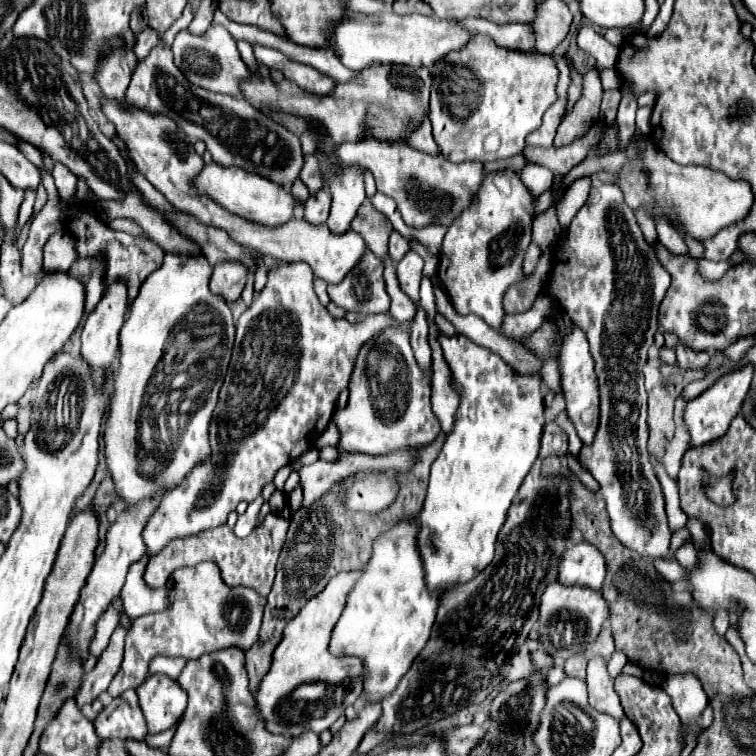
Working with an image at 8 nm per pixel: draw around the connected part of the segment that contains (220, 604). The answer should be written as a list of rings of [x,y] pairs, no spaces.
[[[214,563],[178,569],[168,581],[166,591],[170,599],[166,611],[134,619],[126,639],[122,665],[108,689],[112,697],[122,695],[126,689],[140,687],[146,679],[148,663],[156,655],[198,659],[204,653],[220,651],[224,647],[240,647],[242,651],[248,651],[258,641],[266,599],[248,587],[226,587]]]

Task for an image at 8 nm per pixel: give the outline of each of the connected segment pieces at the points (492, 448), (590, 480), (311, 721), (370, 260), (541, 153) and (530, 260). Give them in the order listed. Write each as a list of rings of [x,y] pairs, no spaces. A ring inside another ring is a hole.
[[[440,335],[440,345],[454,379],[462,389],[462,395],[454,429],[446,437],[440,455],[432,463],[428,495],[418,515],[418,547],[424,561],[426,583],[432,591],[466,583],[494,559],[494,545],[500,525],[504,525],[508,507],[512,505],[512,499],[516,499],[520,483],[538,457],[540,437],[546,425],[540,375],[514,375],[512,367],[506,365],[496,353],[478,347],[462,335]]]
[[[568,452],[566,455],[567,464],[570,469],[577,475],[581,482],[592,492],[597,493],[599,490],[598,482],[592,477],[590,472],[583,468],[581,464]]]
[[[344,571],[330,579],[326,589],[312,597],[300,613],[286,625],[284,637],[280,645],[274,651],[274,661],[268,671],[268,675],[258,685],[258,711],[260,717],[266,721],[266,727],[270,733],[280,733],[288,737],[296,737],[304,731],[316,731],[322,733],[328,729],[352,703],[358,701],[358,697],[364,693],[364,667],[360,659],[356,657],[334,657],[328,651],[330,633],[338,621],[338,617],[344,611],[346,595],[352,589],[352,585],[358,581],[360,571]],[[320,683],[324,689],[324,695],[316,701],[302,699],[298,695],[298,689],[302,685],[316,685]]]
[[[370,251],[364,253],[360,263],[342,279],[342,283],[328,285],[332,303],[362,315],[386,313],[390,309],[390,297],[386,293],[382,269],[382,259]]]
[[[596,121],[590,127],[589,131],[580,139],[576,139],[574,143],[566,145],[566,147],[528,147],[522,151],[522,155],[526,157],[528,163],[538,163],[548,167],[554,175],[566,175],[574,165],[578,165],[592,151],[592,147],[598,143],[602,136],[602,127],[604,121]]]
[[[530,245],[528,251],[526,251],[526,255],[524,255],[524,263],[522,263],[524,275],[528,275],[528,273],[534,271],[534,267],[536,267],[536,263],[538,263],[538,257],[540,257],[538,247],[536,247],[536,245]]]

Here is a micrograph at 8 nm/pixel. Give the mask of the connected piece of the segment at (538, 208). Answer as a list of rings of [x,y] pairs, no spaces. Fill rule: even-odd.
[[[547,190],[542,193],[536,201],[534,216],[537,217],[541,213],[543,213],[547,208],[550,207],[553,201],[554,197],[552,191]]]

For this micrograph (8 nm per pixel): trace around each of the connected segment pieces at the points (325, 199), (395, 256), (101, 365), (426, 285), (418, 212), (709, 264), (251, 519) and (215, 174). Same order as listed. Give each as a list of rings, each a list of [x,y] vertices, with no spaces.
[[[322,189],[318,195],[312,195],[304,203],[304,219],[312,225],[326,223],[328,213],[330,213],[330,193],[326,189]]]
[[[394,231],[394,233],[390,235],[390,259],[392,259],[394,263],[398,263],[410,249],[412,249],[410,243],[408,243],[400,233]]]
[[[120,279],[120,283],[112,283],[112,287],[106,289],[100,303],[94,307],[94,311],[88,315],[84,327],[82,327],[82,357],[90,363],[94,381],[100,385],[104,381],[104,373],[112,365],[116,351],[118,351],[118,333],[124,325],[124,317],[128,313],[128,293],[126,283]]]
[[[422,277],[422,285],[420,285],[420,305],[424,307],[424,311],[428,313],[430,319],[434,319],[436,315],[436,307],[434,307],[434,293],[432,293],[432,285],[428,277]]]
[[[370,137],[360,143],[342,143],[336,155],[346,165],[362,165],[370,169],[378,193],[384,193],[396,201],[404,223],[410,227],[424,227],[432,223],[450,227],[462,209],[470,205],[484,179],[482,163],[452,163],[444,155],[424,155],[404,141],[384,143]]]
[[[700,259],[700,273],[706,277],[706,279],[720,279],[728,269],[730,269],[730,263],[728,261],[708,261],[708,259]]]
[[[262,497],[254,499],[254,501],[248,505],[246,513],[238,517],[238,521],[236,521],[236,527],[234,527],[234,533],[236,533],[240,539],[248,537],[248,535],[254,531],[254,525],[256,525],[256,517],[258,517],[258,511],[260,511],[262,503],[264,503],[264,499],[262,499]]]
[[[210,163],[198,173],[198,177],[194,177],[194,187],[196,187],[198,195],[210,197],[226,211],[240,215],[248,221],[262,221],[268,227],[282,225],[284,221],[294,217],[294,211],[298,209],[298,201],[288,191],[284,191],[284,187],[280,187],[260,175],[248,173],[240,167],[222,167],[218,163]]]

